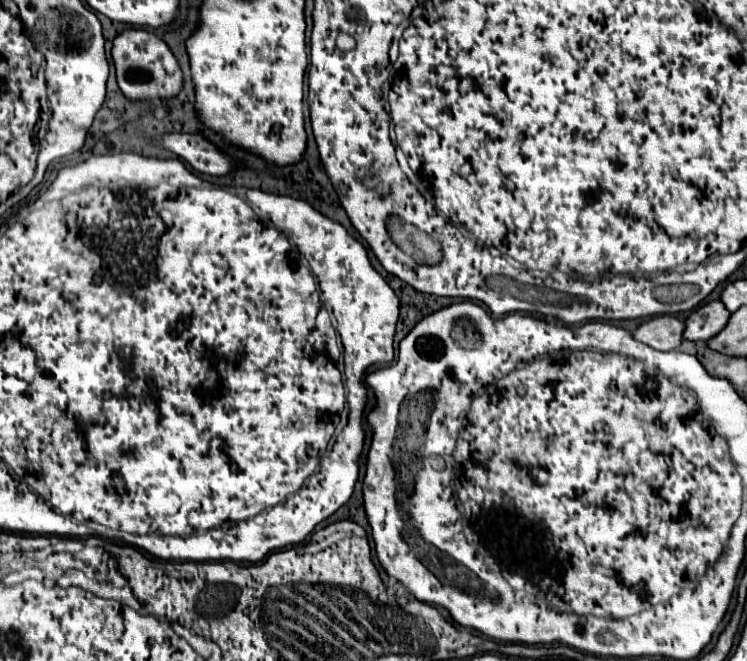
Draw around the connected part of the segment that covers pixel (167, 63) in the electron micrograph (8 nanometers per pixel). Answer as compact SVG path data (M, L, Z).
M127 29L113 39L113 63L121 93L131 101L151 101L177 97L183 91L183 73L167 43L145 29Z

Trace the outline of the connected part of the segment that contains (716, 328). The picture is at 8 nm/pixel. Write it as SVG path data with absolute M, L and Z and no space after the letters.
M711 301L687 317L683 335L689 341L709 341L727 325L729 317L731 313L721 305L721 301Z

